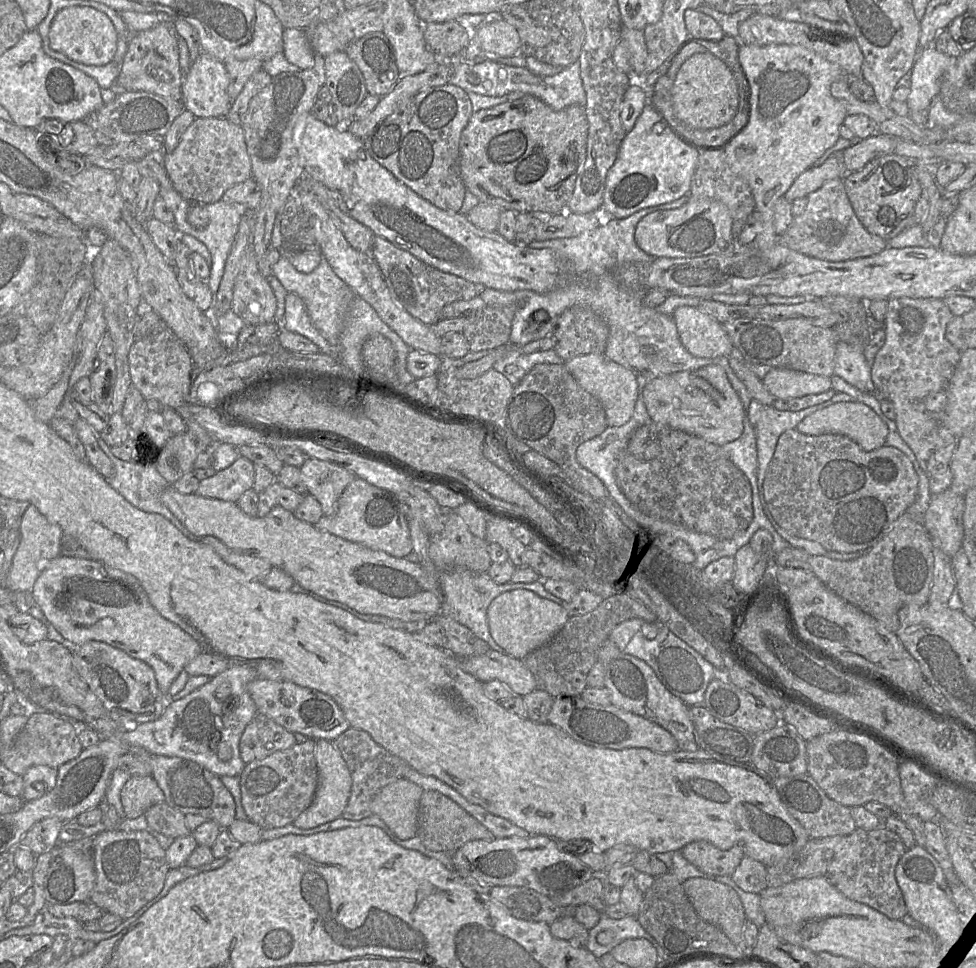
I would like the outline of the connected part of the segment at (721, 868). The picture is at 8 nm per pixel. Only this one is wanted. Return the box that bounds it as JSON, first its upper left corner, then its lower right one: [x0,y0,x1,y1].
[681,840,745,877]

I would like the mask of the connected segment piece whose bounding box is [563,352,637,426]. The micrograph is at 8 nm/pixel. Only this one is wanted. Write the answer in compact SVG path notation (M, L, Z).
M603 352L577 355L563 361L563 364L577 383L600 402L608 426L620 426L629 420L634 409L637 390L636 377L629 369L611 360Z

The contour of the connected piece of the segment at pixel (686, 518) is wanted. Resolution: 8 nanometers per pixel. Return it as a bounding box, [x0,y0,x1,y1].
[615,422,752,539]

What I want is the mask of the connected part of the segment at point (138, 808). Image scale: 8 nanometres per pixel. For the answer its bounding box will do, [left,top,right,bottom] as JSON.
[121,775,165,819]

